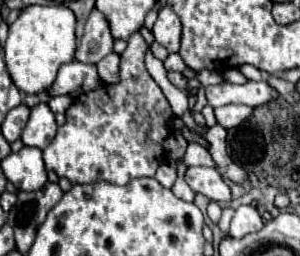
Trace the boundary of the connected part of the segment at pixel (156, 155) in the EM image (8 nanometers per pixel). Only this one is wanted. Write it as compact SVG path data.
M141 33L131 35L127 49L121 53L119 81L101 83L91 93L71 101L65 111L65 125L57 129L53 141L43 149L47 171L67 177L73 185L89 185L91 181L127 185L129 179L155 175L157 167L167 159L163 141L171 135L169 121L175 115L143 63L145 51L147 45Z

